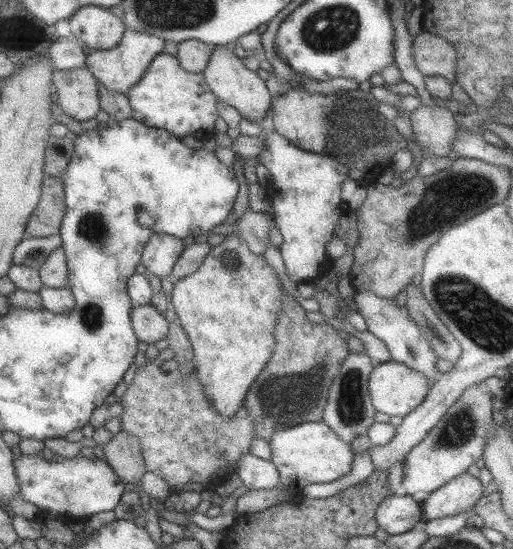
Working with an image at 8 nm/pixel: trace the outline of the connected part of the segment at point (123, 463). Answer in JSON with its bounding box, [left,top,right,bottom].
[104,431,146,483]

